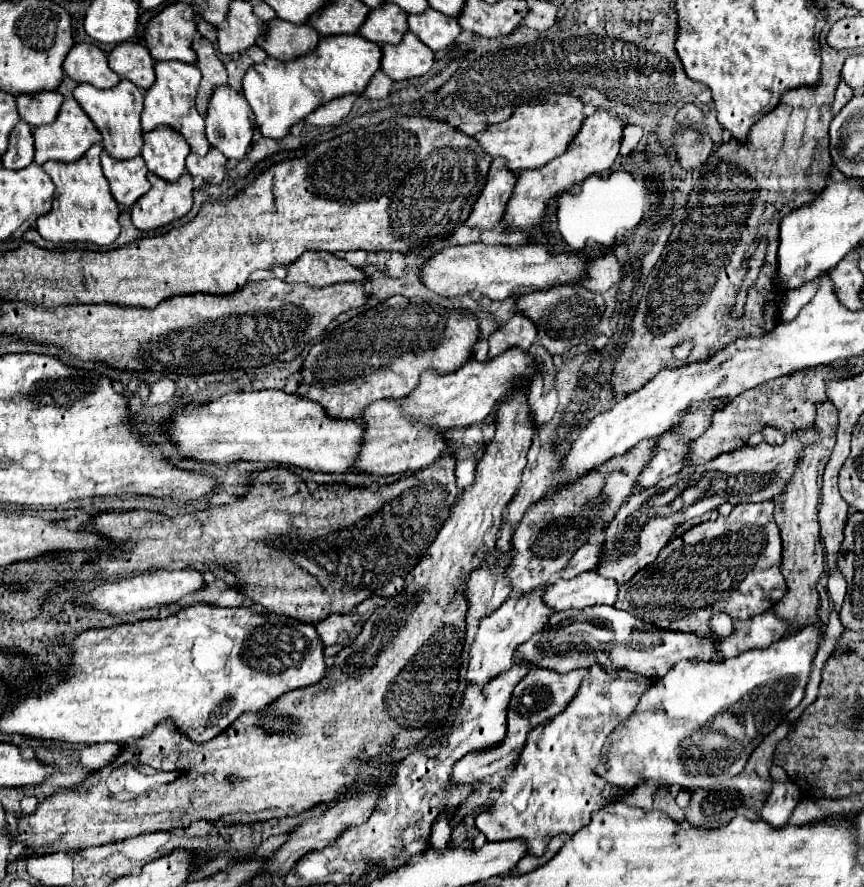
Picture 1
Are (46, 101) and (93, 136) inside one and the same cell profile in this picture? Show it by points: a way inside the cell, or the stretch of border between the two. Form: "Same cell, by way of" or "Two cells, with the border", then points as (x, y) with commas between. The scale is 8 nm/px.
Two cells, with the border (33, 129), (38, 126), (51, 124), (56, 120), (65, 98)

